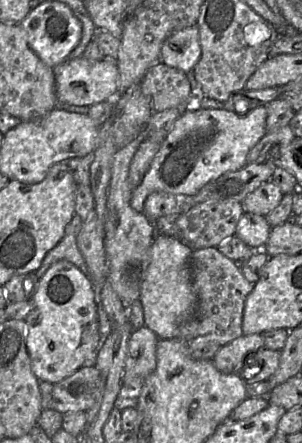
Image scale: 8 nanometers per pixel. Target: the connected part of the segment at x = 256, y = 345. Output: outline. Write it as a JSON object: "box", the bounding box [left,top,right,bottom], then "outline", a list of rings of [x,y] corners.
{"box":[213,334,263,373],"outline":[[[261,334],[241,335],[220,347],[213,358],[214,366],[222,373],[240,373],[245,363],[263,348]]]}

